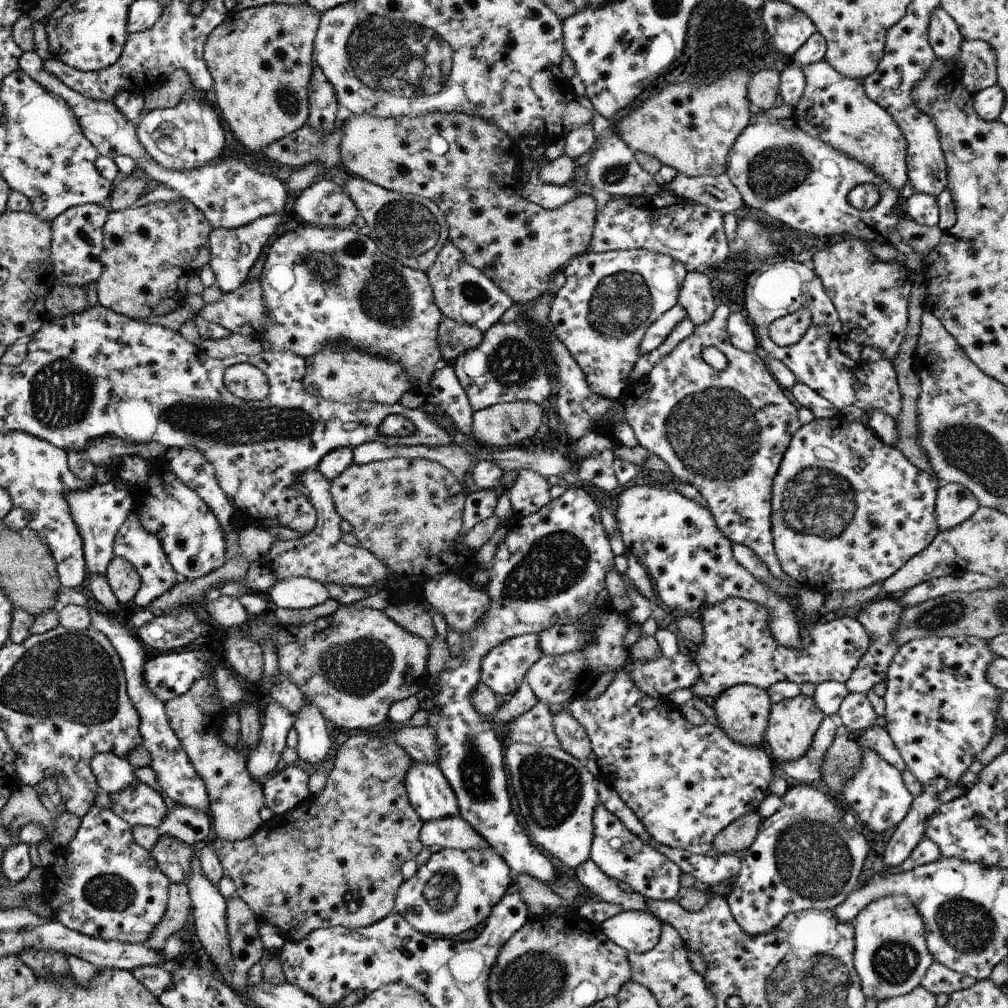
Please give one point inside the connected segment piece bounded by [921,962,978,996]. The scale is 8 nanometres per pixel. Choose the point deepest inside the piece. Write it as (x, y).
(938, 980)

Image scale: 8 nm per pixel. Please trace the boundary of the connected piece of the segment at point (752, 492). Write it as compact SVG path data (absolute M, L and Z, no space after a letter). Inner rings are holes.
M726 304L716 307L706 324L695 326L694 334L659 360L640 382L628 382L617 402L624 406L625 420L632 427L640 446L662 458L682 483L698 489L726 538L733 544L754 550L774 578L798 591L801 586L782 570L774 550L771 500L774 477L778 474L782 457L794 433L801 427L799 406L776 382L758 354L744 352L730 342L726 330L730 312ZM709 346L718 348L726 356L728 365L724 370L718 371L702 359L702 350Z

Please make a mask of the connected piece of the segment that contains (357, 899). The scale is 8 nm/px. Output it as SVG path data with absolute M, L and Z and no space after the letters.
M380 730L361 733L341 745L320 796L309 794L300 806L275 814L246 840L209 839L220 859L223 876L233 880L237 895L260 921L280 928L286 941L302 940L321 928L341 926L352 930L386 918L394 912L396 892L405 880L402 864L425 847L419 837L423 820L412 808L404 784L414 760L404 746L380 734Z

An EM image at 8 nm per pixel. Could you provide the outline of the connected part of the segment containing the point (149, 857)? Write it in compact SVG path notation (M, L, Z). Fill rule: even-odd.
M94 805L90 808L90 812L81 819L80 828L78 828L74 838L65 846L60 846L56 849L56 858L52 866L47 868L45 872L45 885L43 896L46 898L48 907L52 909L54 919L56 919L62 926L66 926L70 930L81 932L84 936L91 936L94 938L101 938L105 941L120 941L123 943L145 943L146 940L153 935L157 926L165 918L165 912L168 910L170 881L169 877L165 875L157 864L156 858L149 849L142 848L137 841L132 838L132 828L130 823L122 820L121 816L116 816L112 809L99 808Z

